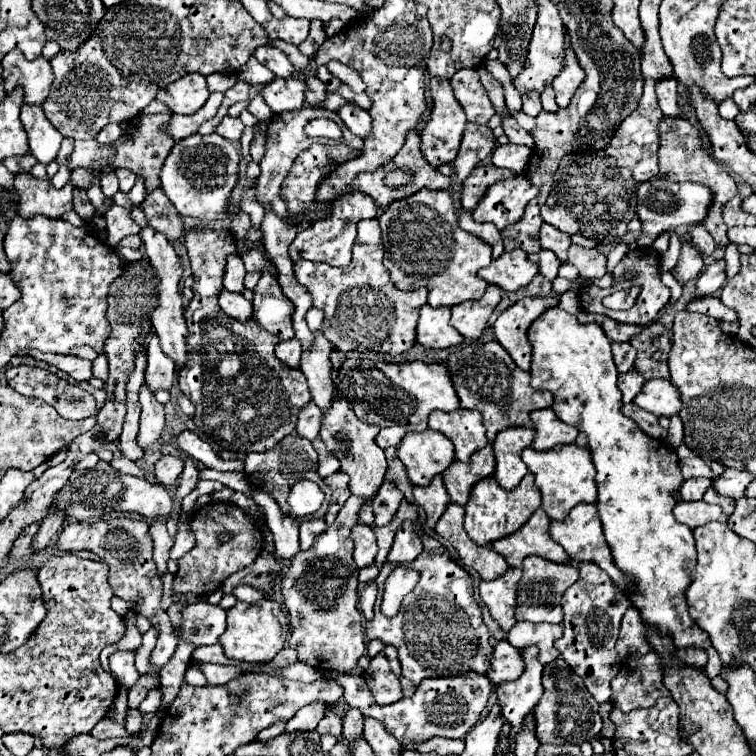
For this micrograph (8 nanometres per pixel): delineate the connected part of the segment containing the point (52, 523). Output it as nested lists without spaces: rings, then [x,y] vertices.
[[[57,511],[57,513],[53,513],[53,515],[47,515],[43,521],[41,521],[41,527],[39,527],[39,531],[37,531],[37,535],[35,535],[35,551],[31,553],[31,555],[37,555],[39,551],[43,551],[47,545],[49,545],[49,541],[51,541],[51,537],[61,529],[61,525],[63,525],[63,521],[65,521],[65,513],[61,513],[61,511]]]

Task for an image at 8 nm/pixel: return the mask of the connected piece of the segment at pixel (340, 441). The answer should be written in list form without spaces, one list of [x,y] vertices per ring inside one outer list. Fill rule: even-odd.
[[[335,393],[331,409],[323,417],[319,439],[339,459],[341,471],[349,475],[349,491],[351,491],[351,495],[357,495],[357,497],[363,497],[363,499],[375,497],[375,493],[379,491],[379,487],[381,487],[381,483],[385,479],[385,473],[387,473],[385,453],[375,443],[377,433],[379,433],[377,427],[369,427],[361,419],[357,419],[351,405],[347,401],[341,401],[341,397],[337,397],[337,393]]]

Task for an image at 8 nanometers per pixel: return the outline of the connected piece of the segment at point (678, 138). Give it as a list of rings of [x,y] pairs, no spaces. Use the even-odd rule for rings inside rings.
[[[663,117],[659,123],[659,177],[667,181],[693,181],[711,189],[713,201],[701,225],[713,235],[717,249],[725,247],[729,239],[727,239],[727,225],[723,223],[723,217],[721,217],[721,205],[737,193],[737,185],[731,179],[729,171],[723,169],[723,165],[715,163],[713,157],[709,157],[709,151],[701,143],[699,129],[691,125],[687,119]]]

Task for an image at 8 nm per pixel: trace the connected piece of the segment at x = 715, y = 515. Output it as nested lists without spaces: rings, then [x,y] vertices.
[[[677,501],[673,515],[679,523],[689,525],[691,529],[701,527],[711,521],[719,521],[719,523],[727,521],[719,505],[709,505],[705,501]]]

